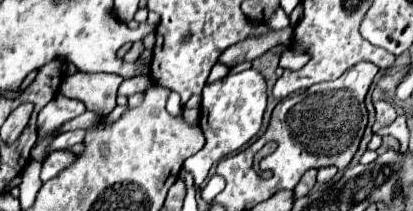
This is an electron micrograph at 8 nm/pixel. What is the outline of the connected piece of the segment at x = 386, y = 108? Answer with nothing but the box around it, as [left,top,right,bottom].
[373,100,397,132]

